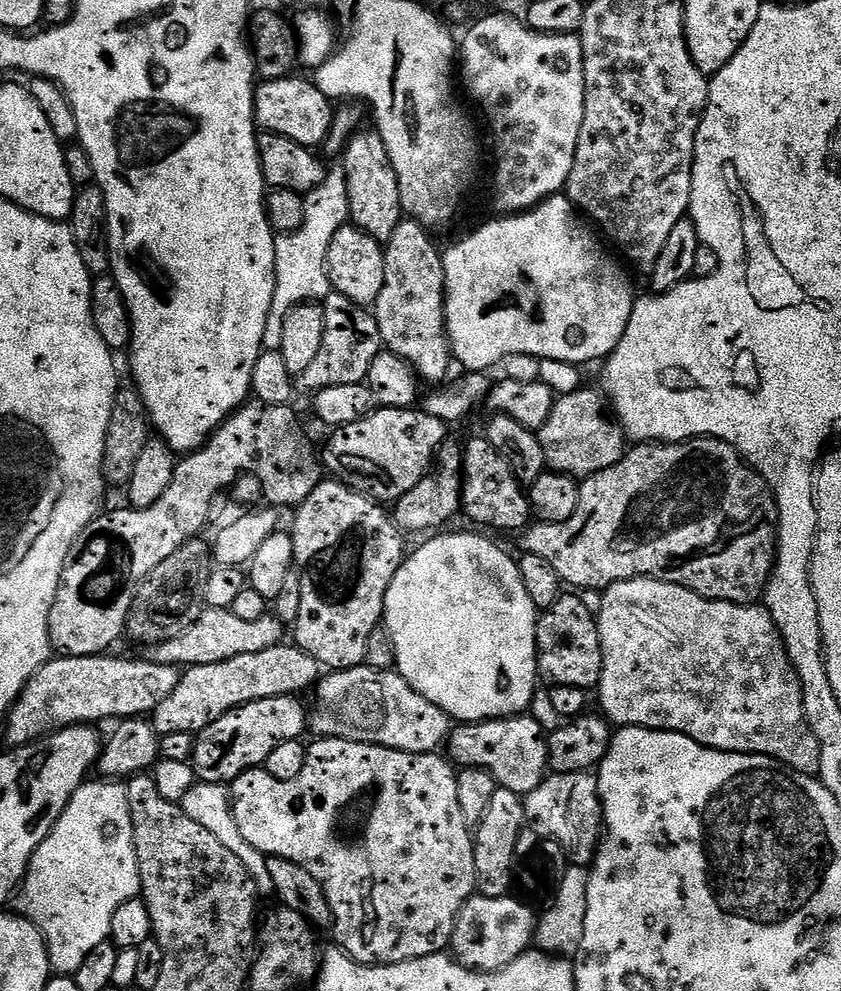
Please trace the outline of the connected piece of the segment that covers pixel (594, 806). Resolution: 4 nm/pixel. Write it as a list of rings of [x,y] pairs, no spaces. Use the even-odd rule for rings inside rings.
[[[592,772],[548,774],[524,797],[524,818],[529,829],[549,836],[573,865],[591,865],[602,839],[604,807],[600,804],[600,781]]]

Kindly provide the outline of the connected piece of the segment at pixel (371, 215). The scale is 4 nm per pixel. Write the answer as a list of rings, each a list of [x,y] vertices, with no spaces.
[[[375,130],[356,132],[344,147],[342,159],[342,167],[346,170],[346,186],[350,194],[351,223],[375,240],[388,241],[394,230],[398,230],[405,211],[400,201],[398,178],[388,157],[386,142],[382,142],[382,134]]]

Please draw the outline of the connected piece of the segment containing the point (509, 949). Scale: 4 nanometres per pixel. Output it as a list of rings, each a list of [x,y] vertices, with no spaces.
[[[474,894],[464,903],[452,932],[450,948],[455,959],[476,972],[497,972],[533,947],[537,913],[532,913],[530,905],[514,897],[512,894],[498,898]]]

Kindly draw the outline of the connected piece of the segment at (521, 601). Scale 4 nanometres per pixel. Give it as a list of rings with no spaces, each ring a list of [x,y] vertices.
[[[448,532],[433,535],[416,553],[409,555],[404,565],[394,574],[394,582],[390,582],[390,590],[384,603],[383,627],[388,629],[390,638],[396,647],[395,671],[422,698],[434,702],[442,711],[447,712],[456,722],[475,722],[477,720],[499,720],[506,716],[518,716],[529,711],[532,696],[538,689],[538,669],[536,667],[536,622],[538,610],[534,602],[530,602],[530,594],[526,594],[526,586],[522,586],[520,565],[511,560],[498,545],[476,532]]]

